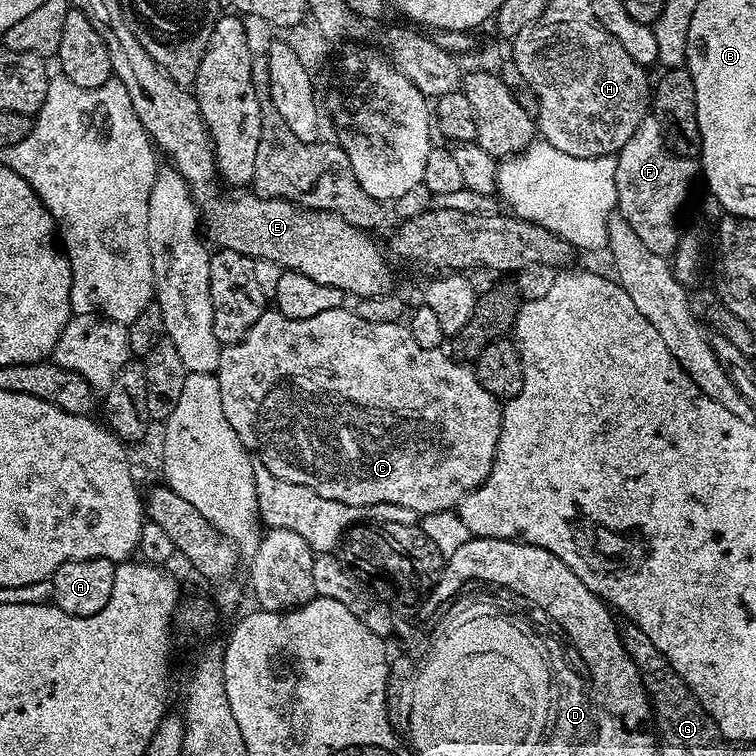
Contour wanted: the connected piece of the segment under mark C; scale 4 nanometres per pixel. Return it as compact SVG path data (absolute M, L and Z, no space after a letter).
M341 306L334 310L322 310L322 314L314 314L314 318L286 318L281 312L275 310L265 310L258 318L258 322L254 322L254 326L250 327L248 333L245 334L236 344L230 344L220 349L220 361L214 373L220 393L222 394L222 411L226 414L226 422L230 422L230 426L234 426L234 434L238 434L238 438L252 453L253 457L262 466L266 466L266 470L270 470L270 474L274 474L278 478L282 478L286 482L294 482L298 486L310 486L310 490L314 490L314 494L318 494L322 498L330 498L334 502L346 502L350 506L366 506L367 504L397 504L398 506L406 506L410 510L414 510L420 516L429 516L435 512L447 512L455 509L460 503L460 499L464 497L466 492L472 492L475 488L479 488L480 483L491 474L492 463L496 457L496 447L500 438L500 417L502 415L501 401L490 395L478 382L475 371L467 363L461 362L453 358L447 351L440 348L423 348L418 346L418 342L414 342L414 338L410 334L410 330L403 323L395 324L379 324L378 322L366 322L360 318L355 310L349 310L347 307Z

